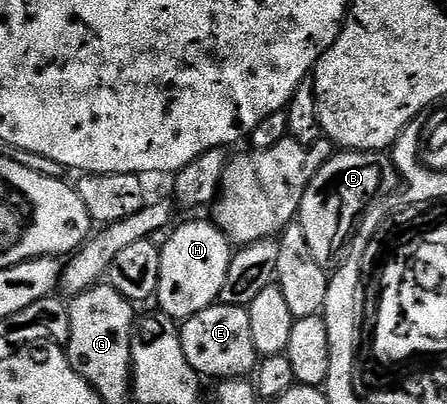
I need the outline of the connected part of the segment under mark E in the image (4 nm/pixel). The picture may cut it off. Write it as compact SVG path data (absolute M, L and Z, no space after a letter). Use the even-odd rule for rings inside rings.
M214 304L184 319L179 326L183 356L187 364L206 379L245 378L254 373L259 361L255 340L251 340L251 316L243 306ZM206 374L206 375L205 375Z

